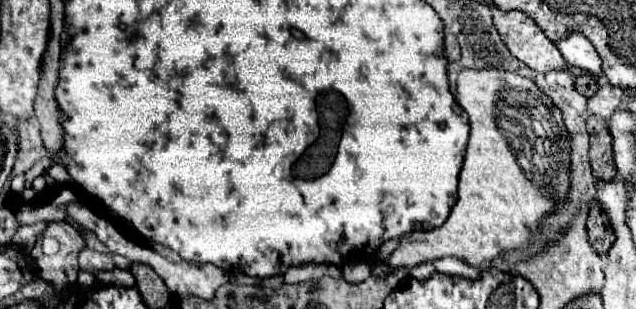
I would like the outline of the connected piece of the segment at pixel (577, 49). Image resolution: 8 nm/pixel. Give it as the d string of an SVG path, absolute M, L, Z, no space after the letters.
M570 33L566 39L560 39L556 45L570 67L580 67L582 71L588 71L590 75L594 75L596 79L604 77L600 67L602 61L594 45L588 39L584 39L580 33Z

